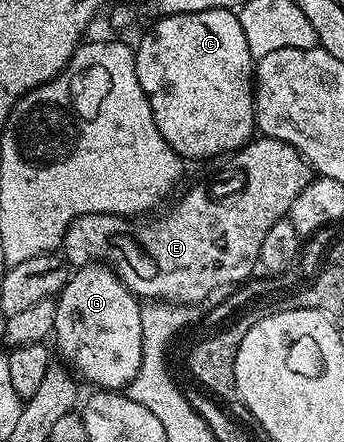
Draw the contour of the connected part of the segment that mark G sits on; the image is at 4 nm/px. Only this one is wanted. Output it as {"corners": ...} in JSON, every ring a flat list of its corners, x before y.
{"corners":[[94,264,78,266,70,273,69,282,61,289,56,304,57,311,53,321,52,337,57,338,57,350,70,362,68,365,82,379,85,377,87,381,94,382,94,387,118,392,124,391,129,382,135,380,143,356,142,303,137,295,131,293,122,284,119,276,108,265]]}

